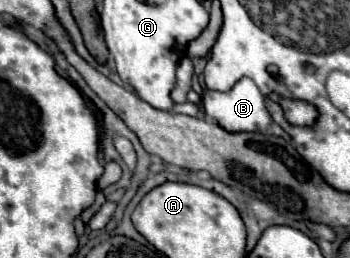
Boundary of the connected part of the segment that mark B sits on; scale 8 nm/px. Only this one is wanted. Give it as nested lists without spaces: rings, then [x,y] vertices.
[[[241,78],[231,90],[227,92],[203,92],[203,108],[205,114],[211,116],[223,130],[227,132],[265,132],[269,124],[273,122],[267,108],[265,108],[265,96],[263,92],[251,82],[251,78]]]

